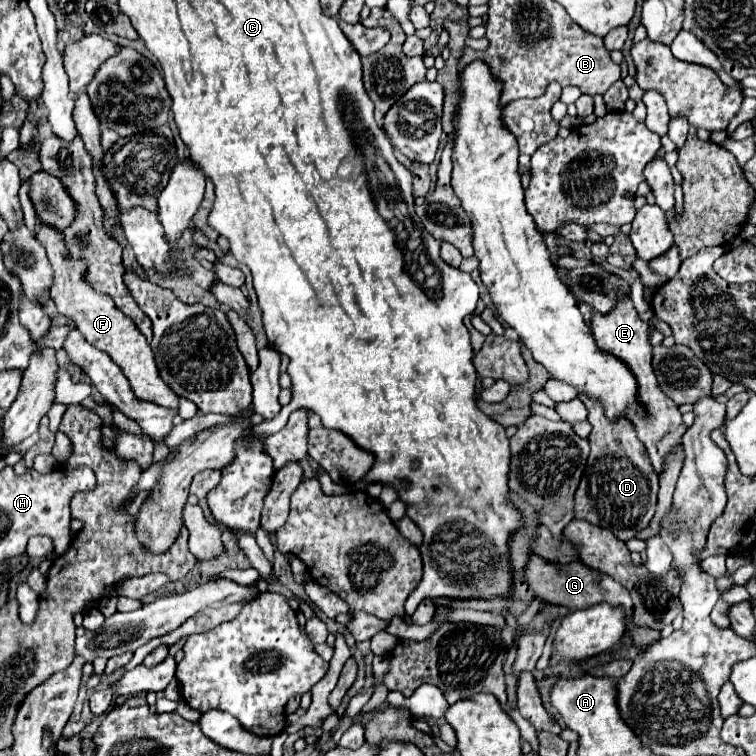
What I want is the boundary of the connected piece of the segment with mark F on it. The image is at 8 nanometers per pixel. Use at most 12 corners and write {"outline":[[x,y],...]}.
{"outline":[[64,234],[36,238],[54,272],[50,296],[112,356],[138,398],[176,408],[136,324],[86,280]]}

